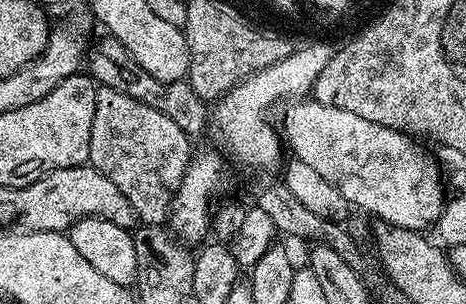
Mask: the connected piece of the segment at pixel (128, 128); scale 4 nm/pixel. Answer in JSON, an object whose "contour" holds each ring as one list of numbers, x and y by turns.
{"contour":[[98,86,88,166,99,169,107,181,116,185,142,224,161,225,168,220,173,194,189,167,189,143,190,136,166,113,115,89]]}

